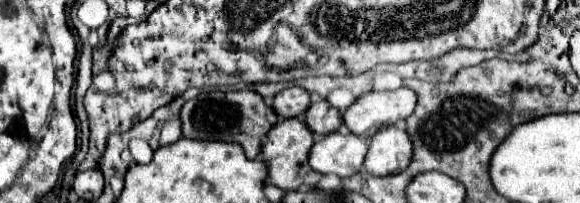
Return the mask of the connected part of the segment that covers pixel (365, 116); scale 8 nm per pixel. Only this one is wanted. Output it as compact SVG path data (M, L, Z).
M403 86L397 90L367 92L345 110L343 124L357 136L371 136L375 130L411 116L415 102L415 92Z

